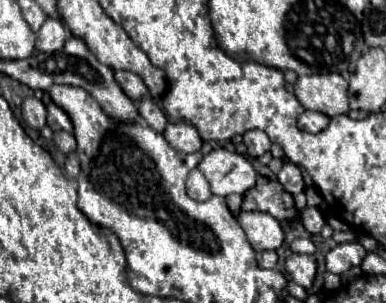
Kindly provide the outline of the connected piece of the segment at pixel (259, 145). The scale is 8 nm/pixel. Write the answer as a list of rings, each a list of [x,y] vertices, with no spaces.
[[[249,130],[249,132],[245,132],[243,134],[243,142],[245,142],[247,154],[251,158],[263,156],[269,150],[269,146],[271,146],[271,142],[269,142],[269,138],[267,138],[267,134],[263,130]]]

